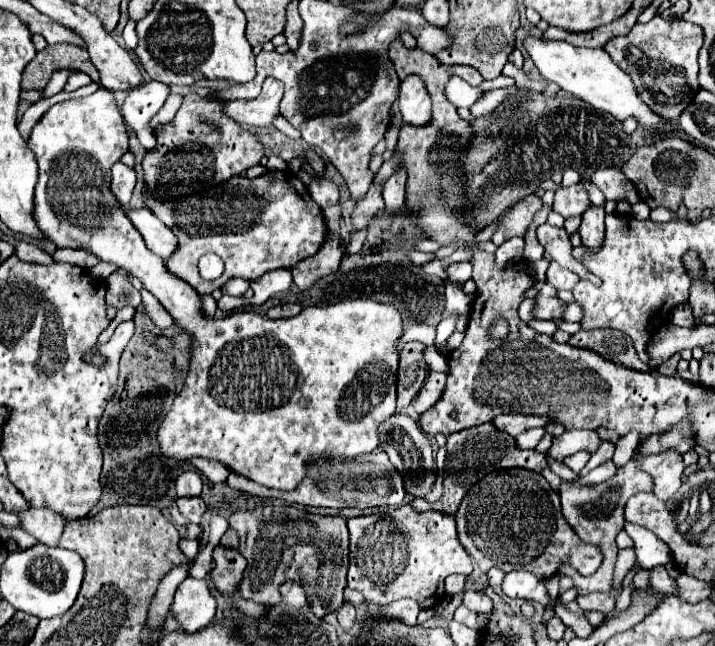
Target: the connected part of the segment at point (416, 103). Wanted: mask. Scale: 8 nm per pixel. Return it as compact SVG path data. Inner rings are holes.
M409 77L401 81L401 91L397 101L399 101L403 123L423 127L431 121L431 97L421 79Z

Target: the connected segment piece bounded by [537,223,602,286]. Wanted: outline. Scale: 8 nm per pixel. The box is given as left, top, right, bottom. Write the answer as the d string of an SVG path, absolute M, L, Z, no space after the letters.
M549 223L537 227L537 237L545 245L549 257L557 261L561 267L567 267L576 273L581 279L587 279L596 286L601 285L601 280L592 274L583 264L574 259L571 255L571 241L565 229L551 227Z

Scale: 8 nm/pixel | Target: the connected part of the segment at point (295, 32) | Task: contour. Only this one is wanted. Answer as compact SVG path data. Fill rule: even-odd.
M291 3L289 5L289 11L287 11L287 25L285 25L285 37L287 37L287 45L291 51L297 51L299 49L299 43L301 43L301 29L303 29L303 21L299 17L299 11L297 11L297 3Z

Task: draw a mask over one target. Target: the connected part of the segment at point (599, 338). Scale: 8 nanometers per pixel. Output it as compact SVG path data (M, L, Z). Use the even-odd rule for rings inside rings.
M581 329L575 335L571 335L567 343L573 347L595 351L597 355L601 355L607 361L635 369L635 371L649 369L647 363L637 359L631 339L625 333L615 331L615 329L591 329L591 331Z

